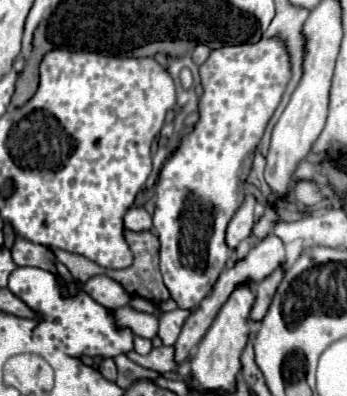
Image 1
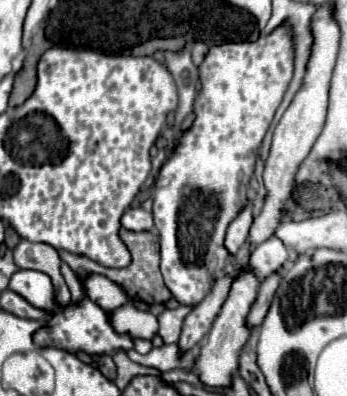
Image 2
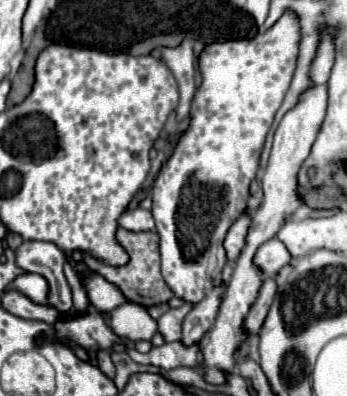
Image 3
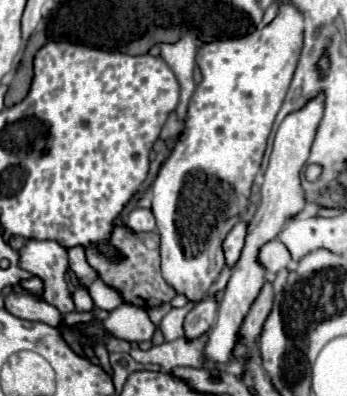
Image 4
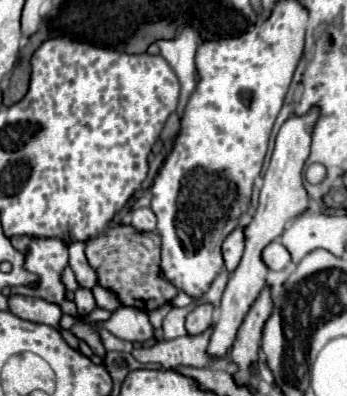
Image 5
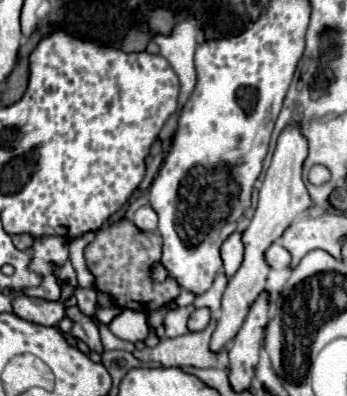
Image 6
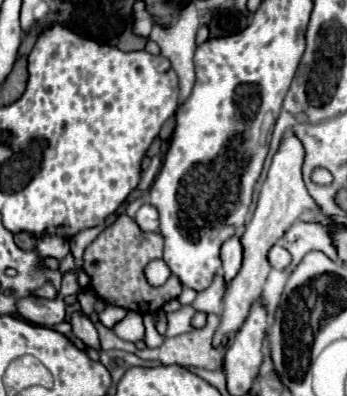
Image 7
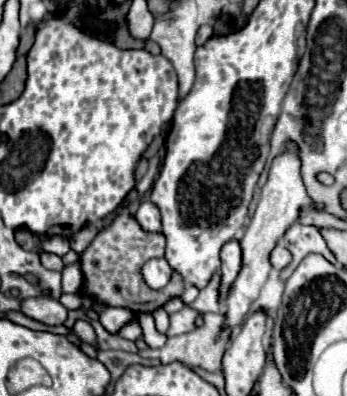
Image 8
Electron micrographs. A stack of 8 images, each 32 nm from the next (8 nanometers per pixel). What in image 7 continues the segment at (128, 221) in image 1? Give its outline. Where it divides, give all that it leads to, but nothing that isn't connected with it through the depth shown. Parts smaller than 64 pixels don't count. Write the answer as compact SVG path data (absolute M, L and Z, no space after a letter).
M144 204L136 216L134 222L144 230L144 232L158 232L158 212L152 204Z

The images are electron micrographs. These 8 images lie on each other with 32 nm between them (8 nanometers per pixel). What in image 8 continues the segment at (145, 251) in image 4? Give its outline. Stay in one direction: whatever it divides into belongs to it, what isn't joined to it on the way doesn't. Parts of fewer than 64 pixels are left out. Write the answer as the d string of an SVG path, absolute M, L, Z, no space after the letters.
M120 212L116 220L108 228L104 228L82 254L82 272L86 276L86 286L82 288L82 294L96 296L106 306L128 308L134 314L154 312L162 308L170 298L182 294L184 282L168 282L164 288L152 290L144 282L140 270L150 258L164 256L164 244L166 240L160 232L146 232L128 212Z

